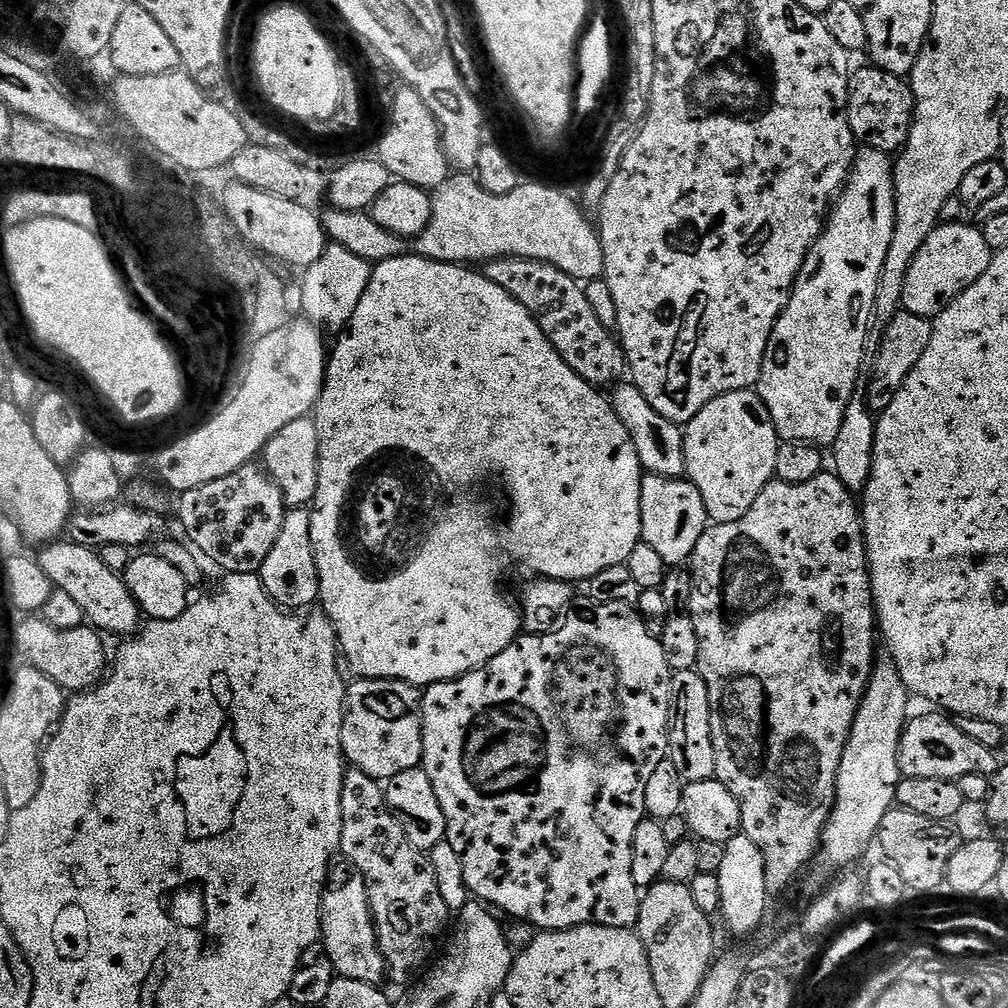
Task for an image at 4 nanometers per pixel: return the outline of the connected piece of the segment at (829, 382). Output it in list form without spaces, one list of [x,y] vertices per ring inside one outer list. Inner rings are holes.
[[[873,148],[857,151],[856,163],[844,191],[836,197],[820,237],[812,243],[790,302],[780,312],[778,322],[766,346],[762,374],[755,391],[762,398],[776,427],[776,434],[784,442],[803,442],[830,446],[842,430],[846,406],[857,395],[860,367],[864,364],[864,347],[868,344],[868,327],[873,327],[874,298],[880,289],[882,266],[886,250],[894,238],[896,225],[896,191],[894,190],[894,160],[887,152]]]

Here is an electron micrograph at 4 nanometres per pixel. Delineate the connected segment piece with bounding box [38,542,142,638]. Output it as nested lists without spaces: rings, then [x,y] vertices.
[[[53,542],[41,547],[39,552],[38,561],[42,570],[49,576],[53,589],[66,590],[66,594],[71,594],[74,602],[78,602],[78,606],[82,606],[84,619],[91,627],[104,634],[113,632],[114,635],[120,636],[119,638],[131,637],[141,627],[142,613],[140,607],[136,605],[136,599],[130,594],[123,575],[110,570],[110,566],[106,566],[106,562],[102,562],[97,549],[87,548],[81,544],[73,544],[71,542]]]

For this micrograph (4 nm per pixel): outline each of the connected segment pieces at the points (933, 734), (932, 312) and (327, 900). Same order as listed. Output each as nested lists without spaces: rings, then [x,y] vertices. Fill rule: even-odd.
[[[913,715],[904,726],[900,736],[900,775],[904,778],[942,778],[961,780],[966,774],[982,774],[989,778],[996,775],[1002,767],[993,749],[974,742],[974,738],[962,734],[958,726],[947,715]]]
[[[947,222],[937,224],[930,238],[922,242],[922,250],[918,250],[914,262],[910,262],[900,299],[903,311],[935,318],[949,302],[958,298],[958,294],[965,292],[971,284],[978,282],[978,278],[982,278],[982,274],[986,274],[986,266],[990,266],[993,255],[979,227]]]
[[[338,864],[329,871],[328,882],[324,885],[324,899],[320,905],[320,935],[324,949],[336,968],[337,977],[345,976],[351,980],[383,985],[388,964],[378,947],[376,926],[372,922],[372,911],[368,908],[366,882],[353,864]]]

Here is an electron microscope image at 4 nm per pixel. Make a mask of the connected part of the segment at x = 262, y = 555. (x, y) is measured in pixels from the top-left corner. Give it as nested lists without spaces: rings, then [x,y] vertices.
[[[255,463],[244,464],[232,475],[226,475],[225,478],[216,479],[214,482],[207,483],[206,486],[195,488],[189,492],[183,493],[179,497],[180,504],[178,506],[178,516],[180,518],[180,524],[184,527],[187,536],[190,538],[189,543],[207,560],[212,560],[216,565],[220,566],[225,573],[257,573],[262,562],[266,560],[266,555],[270,554],[270,549],[274,546],[274,543],[278,540],[278,535],[281,534],[282,522],[285,521],[285,514],[288,511],[284,502],[284,495],[281,490],[264,470]]]

